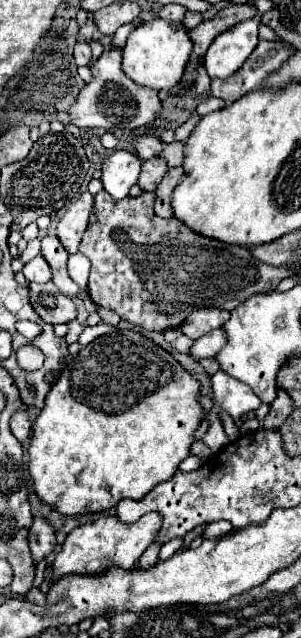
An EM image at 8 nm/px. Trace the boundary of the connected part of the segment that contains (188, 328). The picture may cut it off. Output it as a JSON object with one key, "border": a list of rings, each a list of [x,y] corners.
{"border":[[[197,309],[195,313],[191,313],[187,317],[187,321],[183,321],[183,325],[179,329],[189,339],[199,339],[209,331],[223,327],[227,319],[229,319],[229,311],[223,311],[223,309]]]}

